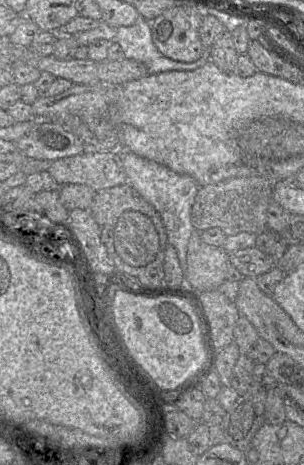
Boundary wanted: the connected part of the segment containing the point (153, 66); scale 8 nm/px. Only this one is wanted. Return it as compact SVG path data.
M141 16L133 25L117 28L113 41L121 46L125 58L143 63L149 74L193 71L209 60L209 49L206 50L206 57L191 63L179 62L165 57L152 40L150 22Z

